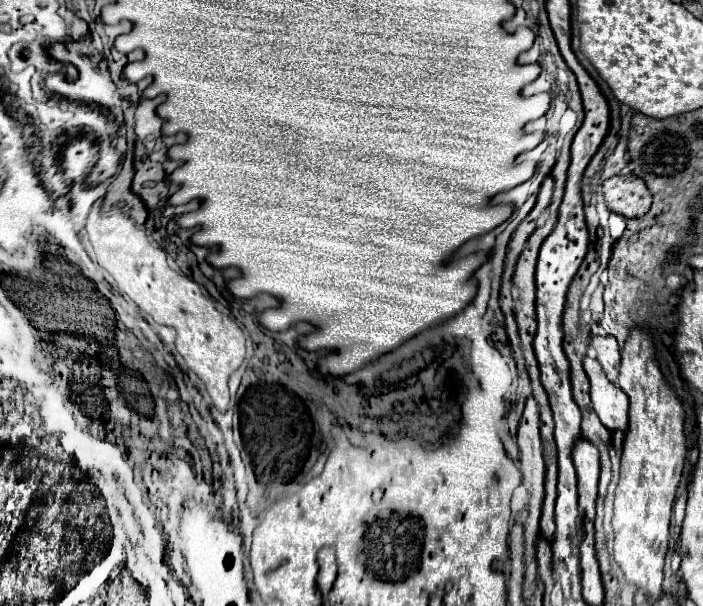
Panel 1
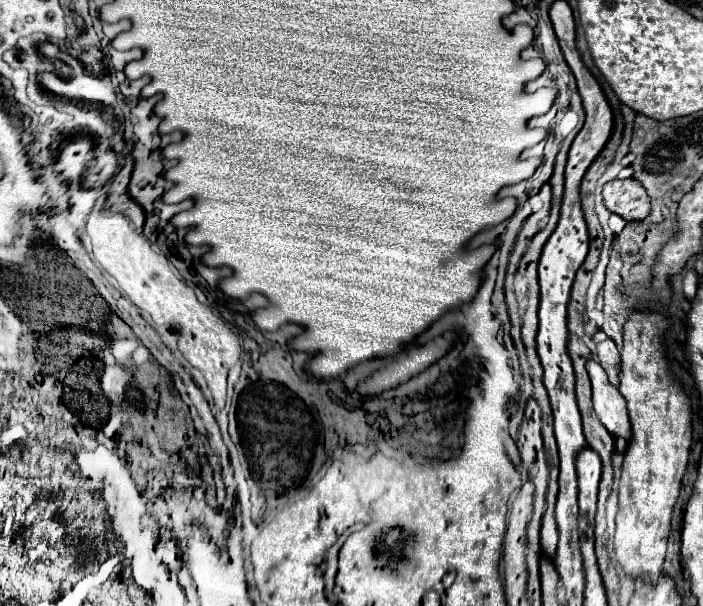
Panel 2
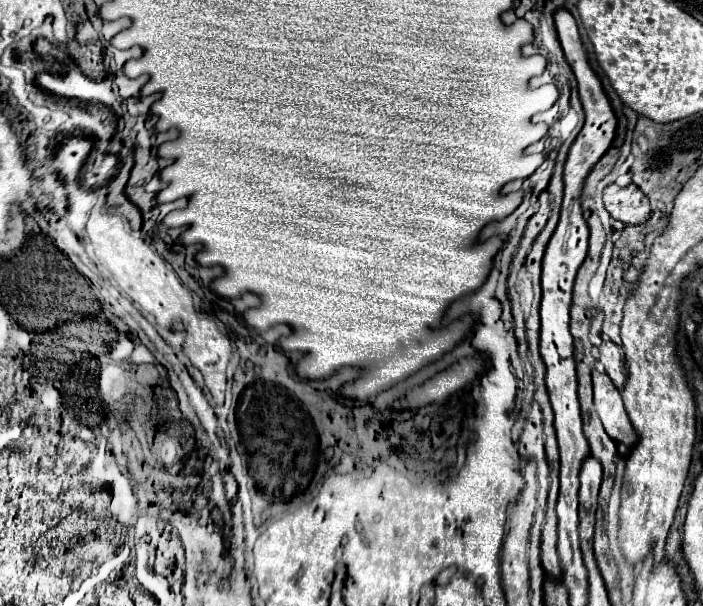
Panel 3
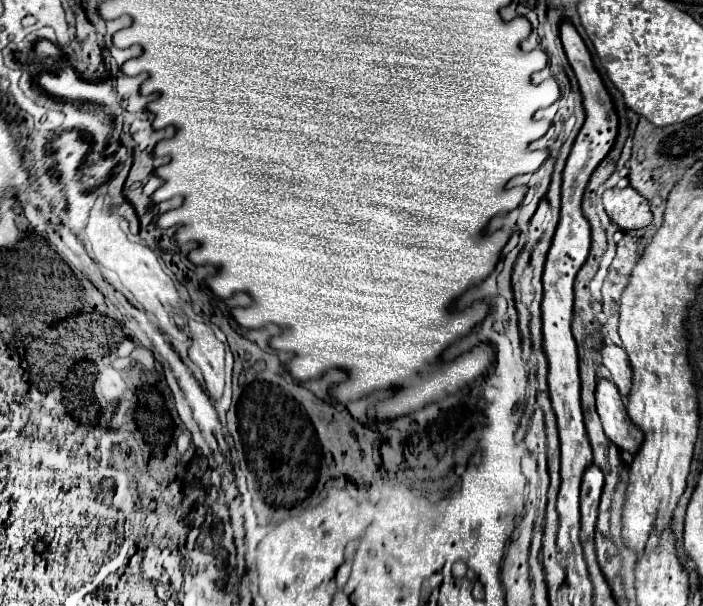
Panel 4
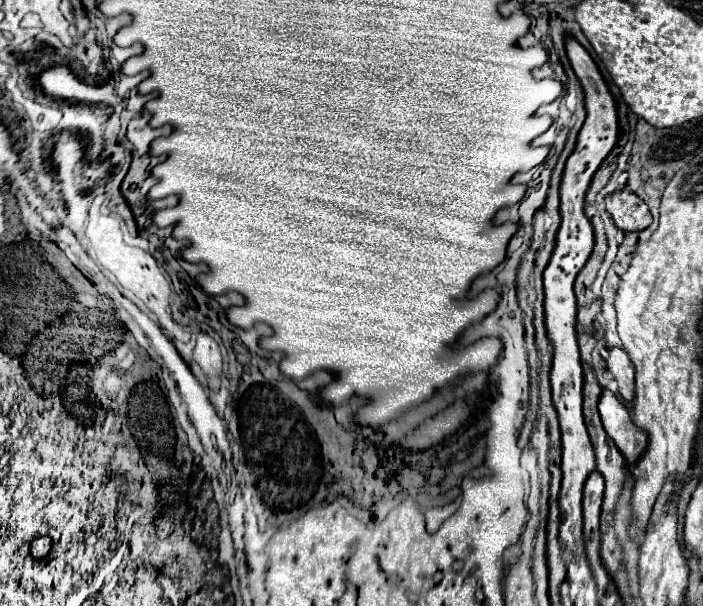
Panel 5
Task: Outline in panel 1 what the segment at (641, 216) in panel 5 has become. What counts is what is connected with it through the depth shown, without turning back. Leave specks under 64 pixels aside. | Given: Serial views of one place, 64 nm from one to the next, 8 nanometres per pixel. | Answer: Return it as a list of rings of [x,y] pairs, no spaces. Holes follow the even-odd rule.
[[[634,174],[614,176],[602,184],[606,206],[626,218],[640,218],[650,210],[652,196],[644,184]]]

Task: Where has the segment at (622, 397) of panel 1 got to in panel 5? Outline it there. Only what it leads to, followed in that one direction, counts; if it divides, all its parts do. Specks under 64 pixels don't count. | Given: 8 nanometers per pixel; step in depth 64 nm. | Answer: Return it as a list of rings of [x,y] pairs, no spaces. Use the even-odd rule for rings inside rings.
[[[610,390],[602,392],[598,410],[600,410],[606,434],[614,440],[622,456],[630,464],[636,464],[648,446],[648,432],[644,432],[642,428],[636,428],[636,424],[630,418],[630,412]]]

